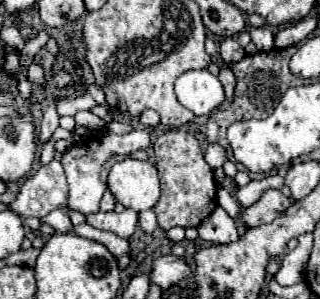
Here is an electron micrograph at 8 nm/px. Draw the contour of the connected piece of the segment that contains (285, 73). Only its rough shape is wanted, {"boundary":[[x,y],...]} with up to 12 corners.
{"boundary":[[295,47],[245,55],[229,109],[207,121],[209,143],[227,145],[227,127],[265,119],[289,87]]}

